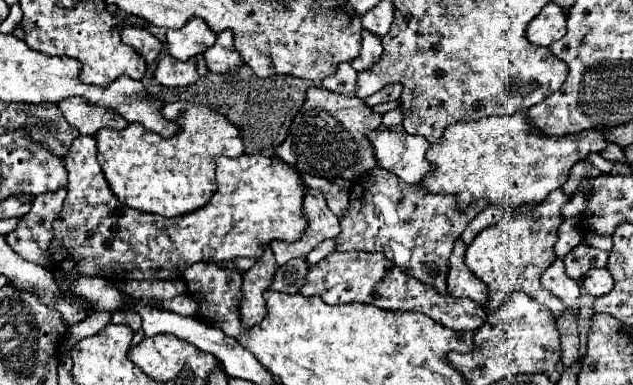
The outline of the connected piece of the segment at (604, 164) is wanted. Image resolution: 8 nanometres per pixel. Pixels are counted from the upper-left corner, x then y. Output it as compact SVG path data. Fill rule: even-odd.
M591 153L591 155L587 157L587 161L593 163L597 169L606 174L610 173L611 169L613 169L613 163L609 163L607 159L603 159L599 153Z

